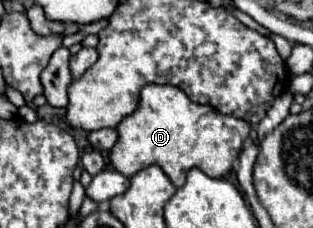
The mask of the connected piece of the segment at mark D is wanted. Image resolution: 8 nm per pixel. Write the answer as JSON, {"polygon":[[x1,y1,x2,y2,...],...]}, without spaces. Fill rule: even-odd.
{"polygon":[[150,83,150,85,142,87,140,103,138,103,136,111,130,113,128,117,124,117,118,123,116,131,118,131,118,141,110,149,108,159,118,173,122,173,126,177,132,177,140,169,156,163,172,179,174,187,182,187,182,183,186,179,186,171,190,171,192,167,202,169,210,177,224,177,232,169,232,163,238,159,242,143,246,141,246,137,250,133,250,125,246,121,238,119,238,117,222,115,222,113,214,111,214,107,210,107,210,105,192,103,186,97,186,93,180,91,174,85,154,85,154,83]]}

